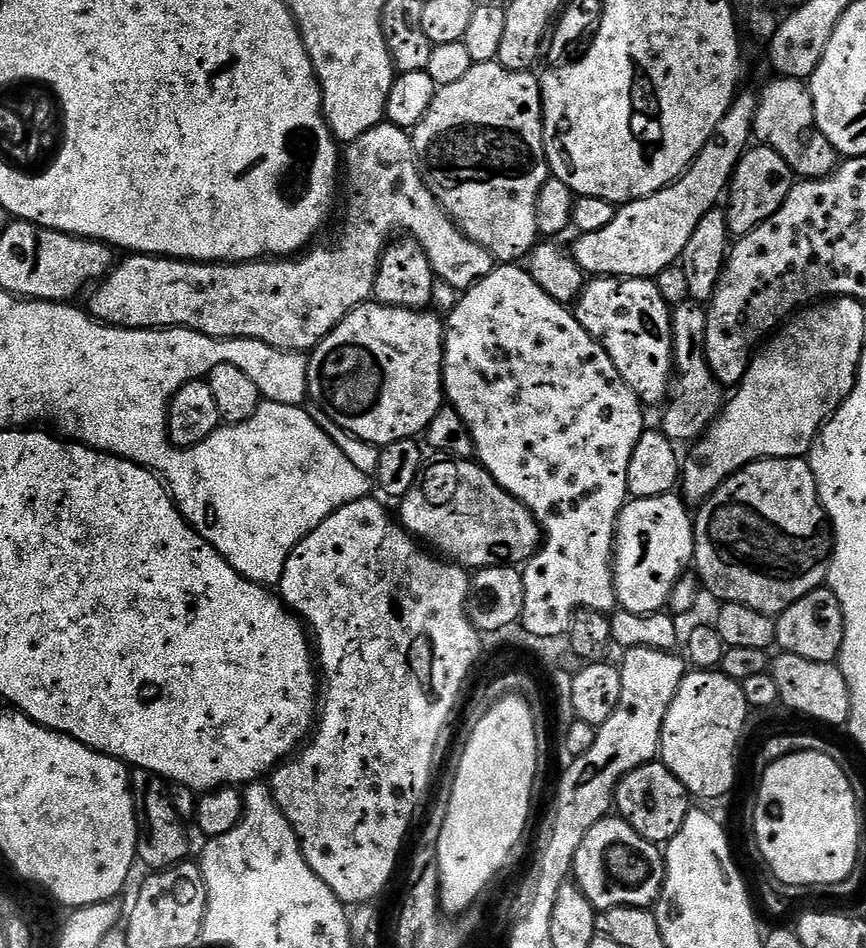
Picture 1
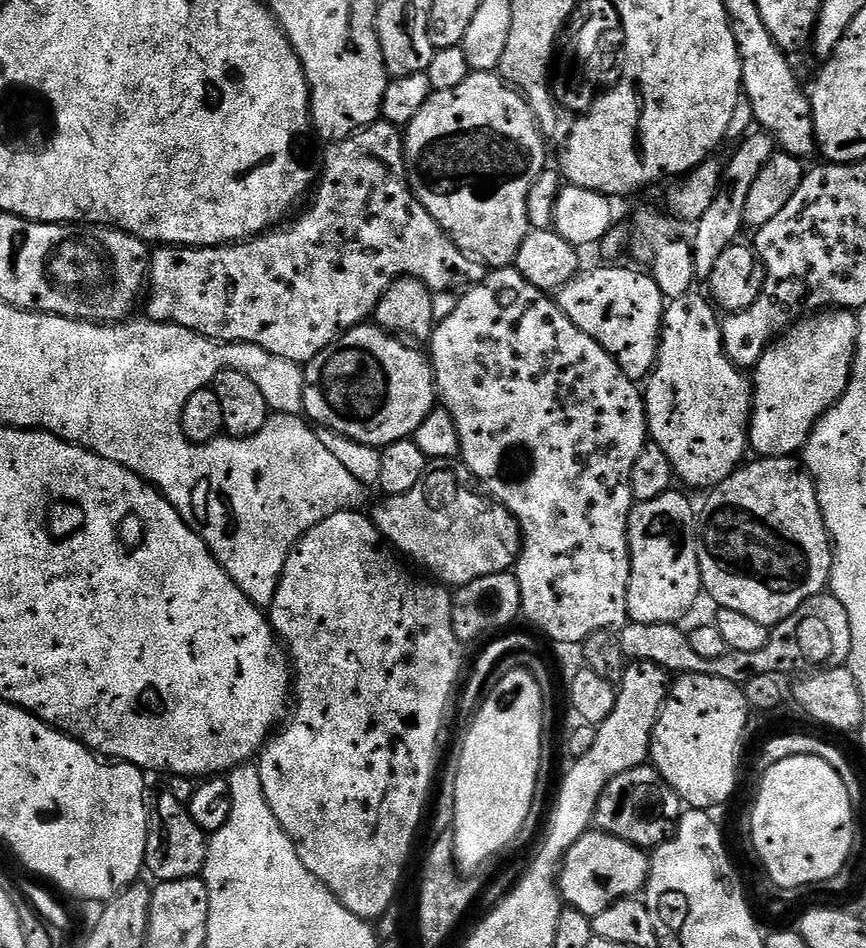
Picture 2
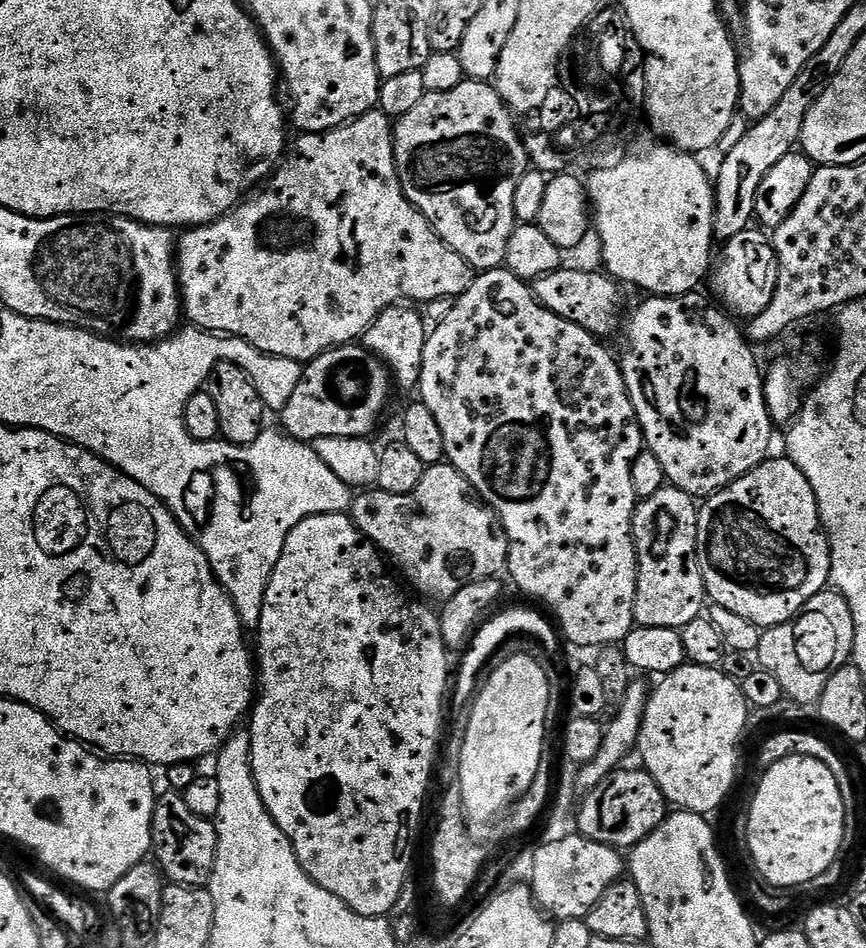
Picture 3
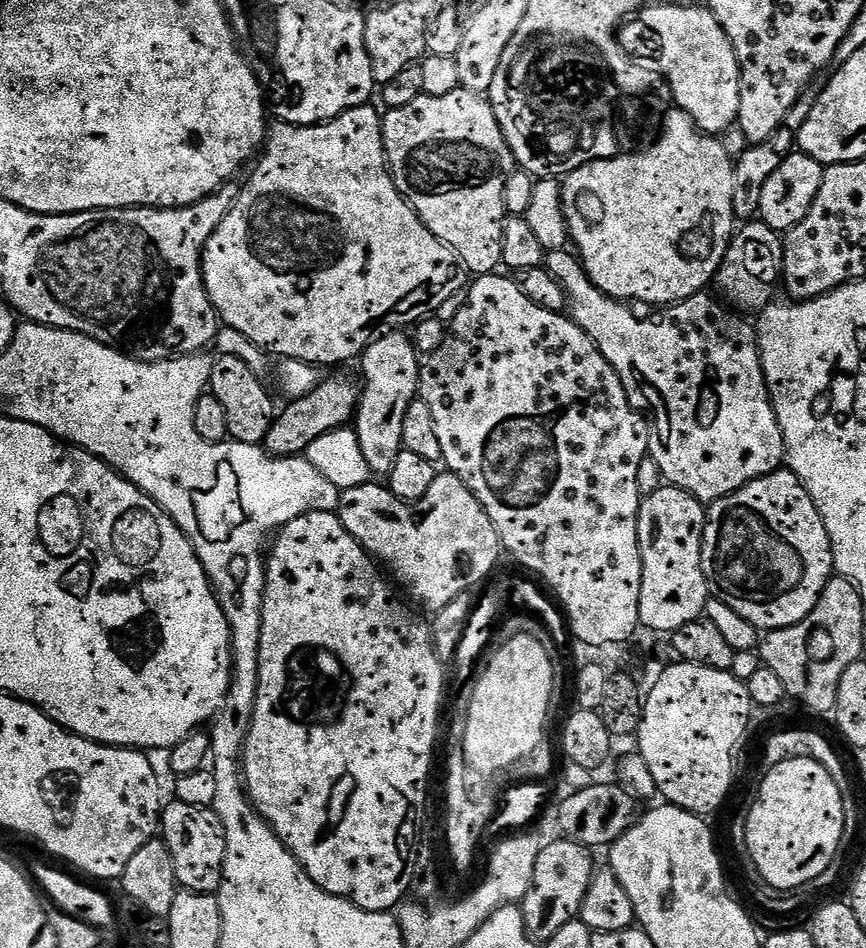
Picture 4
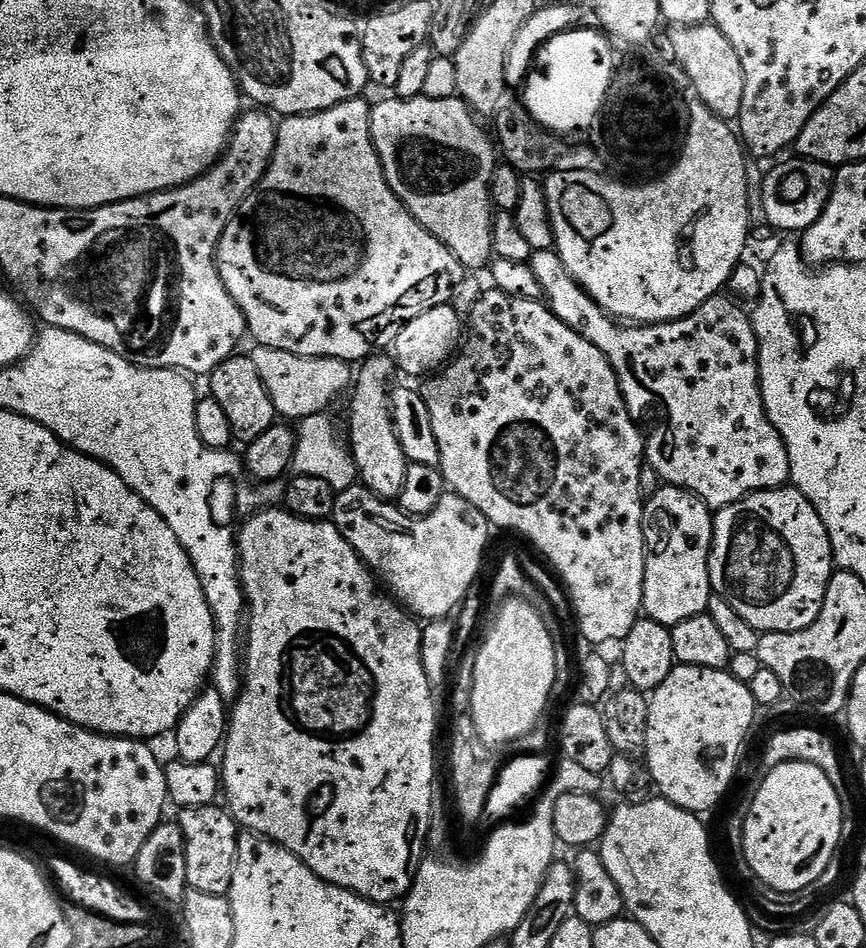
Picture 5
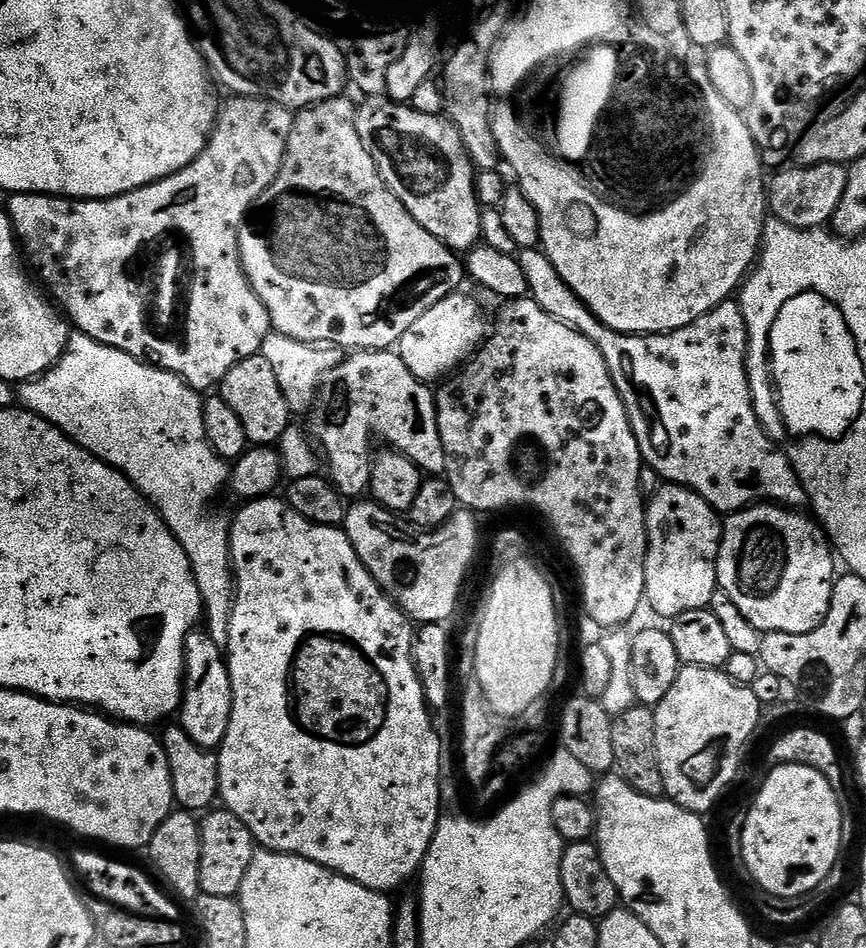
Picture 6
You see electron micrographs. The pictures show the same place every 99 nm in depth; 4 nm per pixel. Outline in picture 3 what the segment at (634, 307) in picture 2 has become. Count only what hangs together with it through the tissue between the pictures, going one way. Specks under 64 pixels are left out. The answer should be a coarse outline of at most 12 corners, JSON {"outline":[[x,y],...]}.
{"outline":[[561,266],[531,281],[546,310],[605,338],[621,327],[611,276]]}

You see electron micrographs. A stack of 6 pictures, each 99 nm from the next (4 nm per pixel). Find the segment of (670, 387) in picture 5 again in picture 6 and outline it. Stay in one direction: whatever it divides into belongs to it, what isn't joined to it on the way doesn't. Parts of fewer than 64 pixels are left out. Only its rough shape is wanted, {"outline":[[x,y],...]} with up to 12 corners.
{"outline":[[539,247],[528,296],[602,354],[643,463],[720,514],[809,503],[756,416],[735,299],[607,328]]}

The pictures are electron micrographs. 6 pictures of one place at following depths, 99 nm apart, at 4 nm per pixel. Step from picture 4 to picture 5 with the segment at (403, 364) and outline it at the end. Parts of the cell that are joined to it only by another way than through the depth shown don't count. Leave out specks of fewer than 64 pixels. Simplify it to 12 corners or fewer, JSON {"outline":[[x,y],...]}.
{"outline":[[370,356],[350,388],[346,443],[359,483],[402,494],[410,463],[392,420],[397,375]]}

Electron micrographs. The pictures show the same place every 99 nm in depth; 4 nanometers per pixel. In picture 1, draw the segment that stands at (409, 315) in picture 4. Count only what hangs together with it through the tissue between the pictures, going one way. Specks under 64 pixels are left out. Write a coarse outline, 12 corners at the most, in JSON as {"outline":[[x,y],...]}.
{"outline":[[387,122],[342,152],[340,229],[299,258],[128,254],[93,320],[307,353],[396,228],[463,294],[498,261]]}

